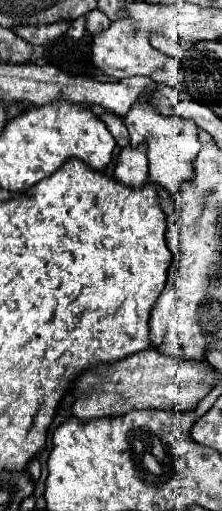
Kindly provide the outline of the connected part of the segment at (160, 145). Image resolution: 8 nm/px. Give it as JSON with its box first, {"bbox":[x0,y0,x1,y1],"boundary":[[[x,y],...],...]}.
{"bbox":[124,92,200,200],"boundary":[[[146,92],[142,98],[134,102],[130,112],[124,116],[124,124],[130,132],[130,144],[138,146],[140,142],[148,142],[148,162],[150,162],[150,176],[148,180],[154,184],[160,184],[172,192],[172,196],[178,200],[180,186],[186,182],[192,174],[192,162],[200,150],[198,132],[192,120],[176,118],[176,116],[164,116],[158,112],[158,108],[152,102],[152,96]]]}

